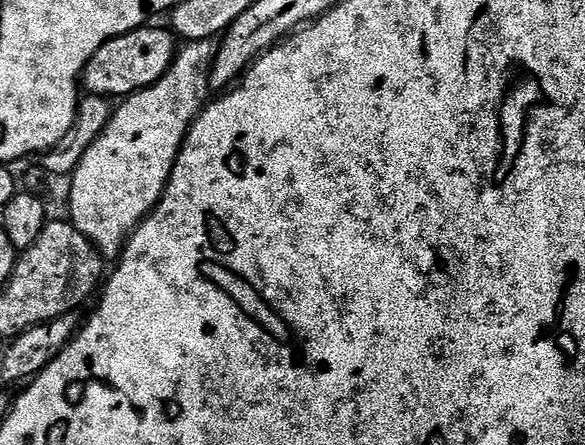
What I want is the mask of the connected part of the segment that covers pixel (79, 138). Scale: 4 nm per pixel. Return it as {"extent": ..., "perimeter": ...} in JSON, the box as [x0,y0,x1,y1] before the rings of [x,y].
{"extent":[40,40,217,261],"perimeter":[[[194,40],[185,43],[178,51],[174,62],[170,66],[170,70],[166,72],[158,80],[158,82],[152,84],[148,88],[144,88],[140,92],[136,92],[134,95],[125,97],[119,104],[121,104],[110,118],[110,106],[109,99],[102,96],[94,96],[91,94],[83,95],[77,103],[77,111],[75,118],[75,126],[72,130],[70,139],[65,141],[64,145],[57,146],[52,151],[45,153],[40,160],[40,165],[45,169],[47,175],[62,176],[70,173],[75,167],[74,174],[72,176],[72,182],[70,184],[70,214],[68,214],[69,221],[75,226],[78,231],[83,234],[88,240],[95,245],[99,250],[101,256],[107,261],[117,261],[123,252],[125,245],[128,242],[129,237],[135,232],[136,228],[140,225],[141,221],[153,211],[157,202],[159,202],[165,187],[169,182],[169,178],[172,176],[173,166],[176,165],[177,154],[180,152],[181,146],[184,144],[185,138],[188,136],[188,131],[191,128],[196,117],[200,114],[203,106],[205,105],[208,92],[210,93],[210,65],[213,57],[216,56],[217,43],[211,40]]]}

